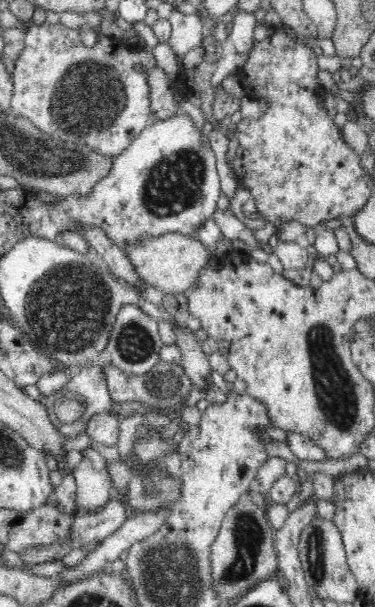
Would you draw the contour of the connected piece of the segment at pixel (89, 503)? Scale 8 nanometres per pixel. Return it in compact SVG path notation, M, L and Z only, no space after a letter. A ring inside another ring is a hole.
M89 447L80 453L81 461L71 472L77 485L75 512L89 513L112 498L113 480L106 469L108 460L100 453Z

